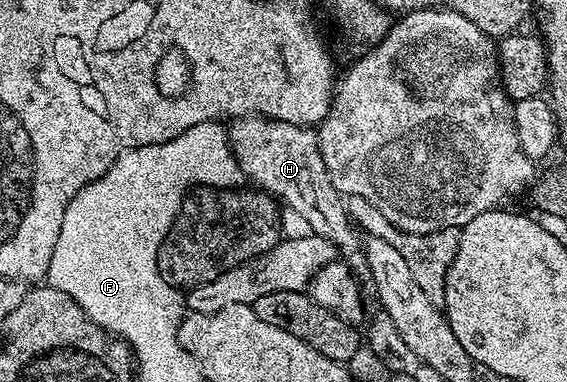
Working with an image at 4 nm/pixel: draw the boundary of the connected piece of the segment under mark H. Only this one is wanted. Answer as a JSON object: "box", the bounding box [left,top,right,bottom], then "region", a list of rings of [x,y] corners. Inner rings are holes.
{"box":[229,116,356,248],"region":[[[262,116],[236,118],[229,126],[229,141],[244,179],[251,181],[252,178],[255,181],[252,183],[264,194],[270,194],[284,207],[287,205],[291,214],[301,216],[309,224],[311,233],[327,238],[338,248],[354,244],[356,231],[347,217],[344,199],[329,180],[314,129],[272,122]]]}

